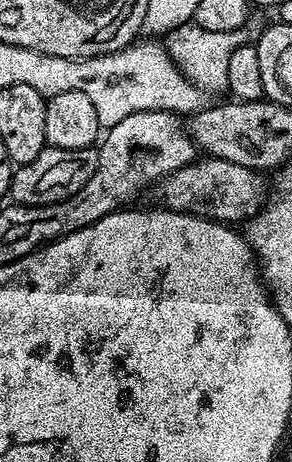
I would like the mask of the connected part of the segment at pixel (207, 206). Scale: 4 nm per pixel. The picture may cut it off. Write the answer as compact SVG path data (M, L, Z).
M203 155L188 166L180 166L171 176L157 185L156 191L163 205L175 212L192 212L195 216L209 216L223 222L247 221L263 208L268 199L268 180L257 168L228 162L224 158Z

